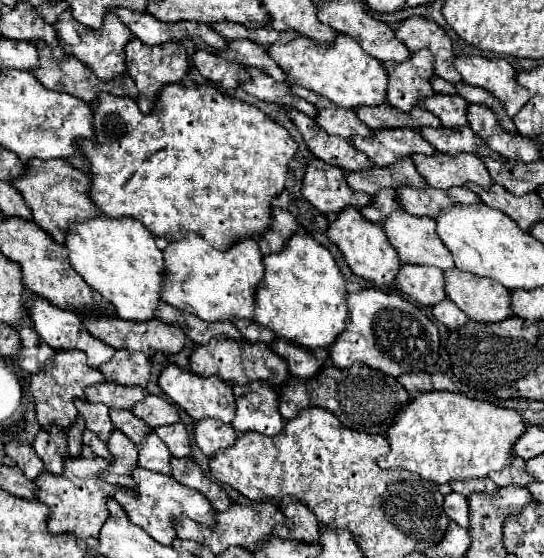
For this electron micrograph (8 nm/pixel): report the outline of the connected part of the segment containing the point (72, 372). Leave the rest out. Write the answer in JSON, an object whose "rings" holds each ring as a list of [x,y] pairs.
{"rings":[[[58,350],[54,354],[54,358],[38,374],[32,374],[32,380],[30,380],[30,390],[32,390],[34,406],[36,406],[36,418],[38,418],[40,426],[46,428],[46,430],[52,424],[58,424],[62,428],[72,426],[72,422],[76,420],[74,398],[84,400],[84,388],[94,386],[98,382],[104,382],[102,372],[94,370],[86,364],[86,354],[84,352]]]}

